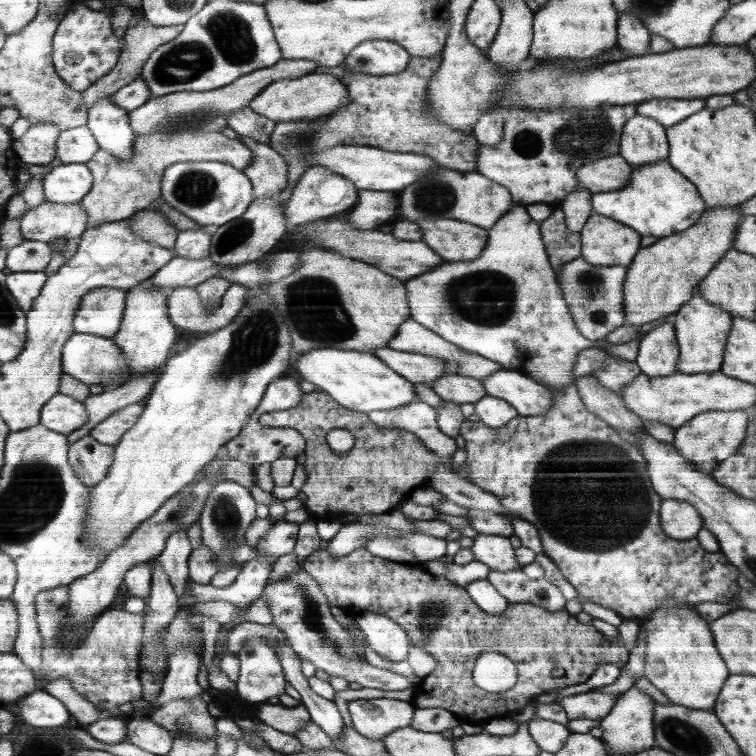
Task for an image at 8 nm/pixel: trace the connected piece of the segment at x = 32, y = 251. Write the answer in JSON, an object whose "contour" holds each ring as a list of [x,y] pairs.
{"contour":[[[27,240],[8,251],[6,266],[15,272],[45,272],[53,261],[53,254],[50,243]]]}

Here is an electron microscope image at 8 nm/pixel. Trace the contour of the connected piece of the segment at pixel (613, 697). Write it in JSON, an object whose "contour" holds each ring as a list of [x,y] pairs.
{"contour":[[[586,692],[558,700],[569,719],[600,719],[611,714],[619,694],[610,692]]]}

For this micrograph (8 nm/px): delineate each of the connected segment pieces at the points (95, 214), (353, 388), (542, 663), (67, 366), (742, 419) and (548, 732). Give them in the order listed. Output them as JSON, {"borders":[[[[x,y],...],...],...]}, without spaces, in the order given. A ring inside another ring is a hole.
{"borders":[[[[186,129],[180,135],[157,132],[150,137],[137,137],[134,157],[122,160],[101,149],[89,166],[95,177],[94,188],[84,198],[82,207],[90,212],[89,228],[133,218],[138,212],[154,208],[163,201],[164,178],[168,168],[177,163],[194,161],[230,164],[236,169],[248,169],[255,154],[240,140],[230,140],[222,132]]],[[[317,348],[300,353],[293,368],[294,375],[300,380],[312,382],[318,390],[329,394],[335,401],[356,412],[392,410],[419,400],[414,393],[414,383],[407,377],[400,376],[400,373],[372,352]]],[[[364,546],[346,556],[334,556],[329,550],[320,549],[305,557],[301,566],[318,583],[331,607],[344,608],[356,617],[364,611],[390,617],[406,630],[412,645],[418,646],[437,660],[435,670],[423,677],[418,686],[414,686],[416,695],[412,705],[416,709],[445,708],[460,720],[478,723],[502,716],[512,717],[530,702],[534,702],[536,696],[548,693],[548,690],[584,683],[604,664],[614,663],[622,669],[630,659],[630,652],[624,647],[620,634],[617,639],[604,636],[591,623],[580,624],[576,616],[570,615],[565,608],[550,612],[532,603],[508,603],[501,613],[488,614],[471,599],[463,585],[457,585],[444,576],[433,575],[422,565],[397,563],[376,556]],[[488,652],[504,654],[516,663],[519,679],[513,689],[503,694],[490,693],[474,685],[474,662],[478,656]]],[[[76,333],[66,344],[63,356],[64,372],[74,375],[76,378],[90,384],[100,384],[105,390],[121,387],[134,378],[131,374],[131,359],[125,355],[125,352],[116,344],[112,337],[98,335],[89,335],[86,333]]],[[[748,410],[706,411],[696,415],[689,423],[675,429],[673,444],[678,453],[692,462],[694,469],[703,473],[712,473],[714,468],[732,454],[736,454],[748,437],[750,413]]],[[[532,719],[529,723],[529,733],[541,751],[556,753],[567,742],[570,732],[564,725],[552,720]]]]}

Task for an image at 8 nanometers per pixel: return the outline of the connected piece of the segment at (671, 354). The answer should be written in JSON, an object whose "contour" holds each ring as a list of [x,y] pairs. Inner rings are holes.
{"contour":[[[674,321],[659,324],[641,340],[635,363],[649,377],[665,377],[678,372],[680,348]]]}

